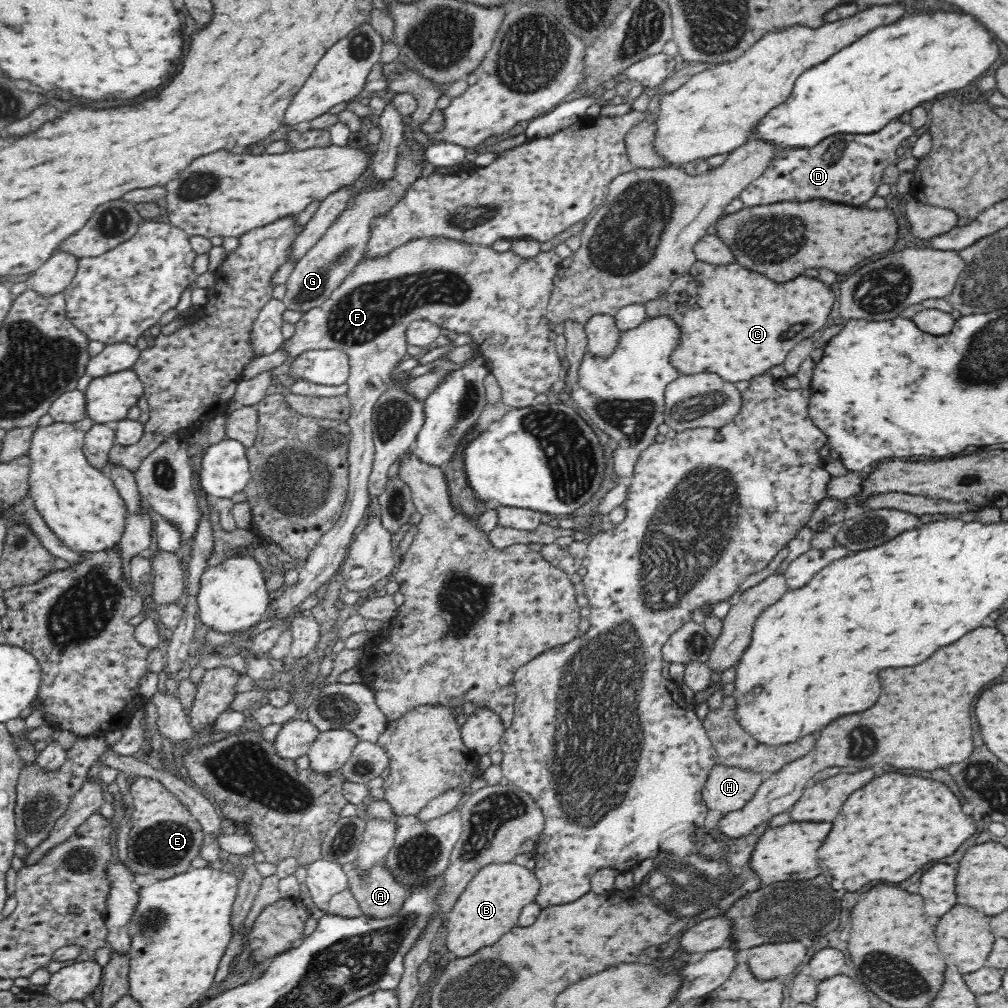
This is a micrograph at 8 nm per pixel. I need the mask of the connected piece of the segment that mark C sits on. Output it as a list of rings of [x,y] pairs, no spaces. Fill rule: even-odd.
[[[697,260],[686,274],[672,281],[662,296],[648,301],[644,308],[648,317],[670,315],[678,322],[682,342],[672,358],[678,370],[686,374],[716,372],[728,382],[740,382],[782,364],[798,342],[822,330],[834,300],[834,292],[818,278],[798,276],[792,282],[778,284],[740,264],[713,265]],[[796,324],[802,324],[802,330],[786,338],[786,332]]]

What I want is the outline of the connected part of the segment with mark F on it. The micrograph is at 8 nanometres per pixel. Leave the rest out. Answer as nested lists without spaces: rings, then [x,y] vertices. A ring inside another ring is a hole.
[[[434,236],[432,238],[416,238],[416,240],[410,240],[405,246],[396,248],[392,250],[390,254],[386,257],[380,258],[368,258],[368,260],[362,260],[358,263],[354,270],[345,278],[345,281],[336,287],[336,290],[330,294],[328,298],[320,306],[311,308],[307,310],[303,316],[295,324],[295,333],[291,335],[290,340],[282,342],[280,348],[287,351],[289,356],[289,361],[294,357],[306,352],[306,350],[324,350],[324,349],[340,349],[342,352],[345,352],[349,358],[350,372],[347,378],[346,384],[348,385],[347,395],[351,400],[351,411],[350,416],[347,418],[347,425],[351,428],[351,435],[349,440],[348,448],[348,461],[349,461],[349,483],[347,486],[347,500],[344,504],[342,515],[339,516],[338,522],[336,522],[333,528],[326,532],[322,537],[319,538],[318,544],[310,551],[308,558],[303,560],[301,564],[297,565],[297,571],[299,572],[298,581],[293,586],[288,588],[283,588],[279,593],[279,599],[273,605],[274,610],[276,610],[277,618],[284,618],[290,616],[298,616],[297,614],[301,611],[298,610],[298,606],[304,604],[306,599],[311,596],[311,594],[317,592],[323,584],[328,583],[332,578],[338,577],[340,573],[340,566],[344,562],[344,559],[347,557],[347,550],[350,546],[352,540],[353,531],[361,524],[363,517],[367,514],[367,506],[371,498],[369,497],[369,479],[373,469],[373,461],[375,454],[375,445],[373,443],[373,410],[376,401],[379,399],[379,396],[389,387],[389,383],[393,380],[392,370],[398,366],[402,361],[404,354],[406,353],[406,348],[408,346],[406,340],[406,329],[409,327],[409,324],[414,321],[430,321],[434,324],[437,324],[440,328],[447,328],[457,332],[458,334],[470,333],[474,340],[472,340],[475,349],[480,352],[485,360],[486,366],[489,368],[489,372],[494,374],[497,382],[501,386],[501,398],[506,406],[512,406],[513,409],[520,409],[522,407],[527,407],[532,404],[536,404],[534,398],[538,394],[548,393],[554,382],[560,380],[560,370],[562,370],[562,365],[558,354],[556,353],[556,345],[553,341],[548,338],[548,324],[550,323],[547,320],[547,306],[553,291],[552,280],[556,274],[561,274],[560,262],[562,259],[554,252],[554,250],[549,252],[540,252],[537,256],[533,258],[523,258],[520,255],[514,254],[512,250],[507,252],[496,252],[491,246],[483,245],[470,245],[466,242],[460,242],[456,240],[450,240],[449,238],[444,238],[442,236]]]

